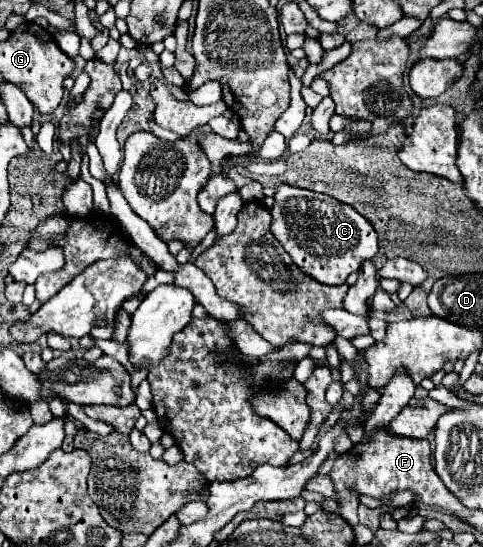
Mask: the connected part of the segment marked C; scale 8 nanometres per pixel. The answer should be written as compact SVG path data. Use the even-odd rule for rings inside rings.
M281 184L275 192L275 206L271 208L271 216L271 232L291 254L293 262L305 274L323 284L343 284L351 272L359 270L363 260L373 258L379 252L373 224L355 208L331 196Z

